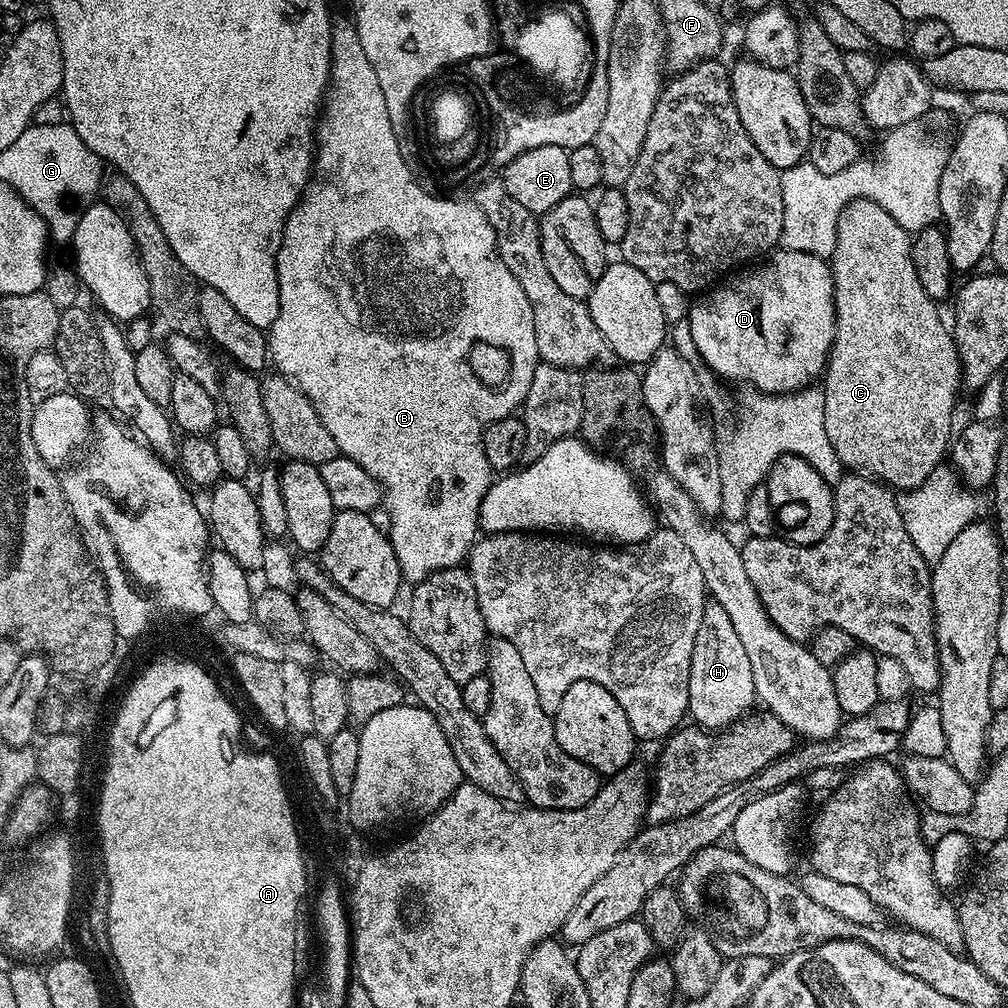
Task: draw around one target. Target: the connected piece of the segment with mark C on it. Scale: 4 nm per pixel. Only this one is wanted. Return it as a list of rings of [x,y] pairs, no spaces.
[[[852,200],[842,210],[836,227],[836,241],[830,257],[832,281],[834,282],[834,306],[836,307],[836,329],[834,342],[828,355],[828,363],[822,373],[822,391],[824,393],[824,413],[826,414],[826,438],[830,438],[830,446],[840,459],[845,469],[856,474],[871,476],[881,484],[893,490],[907,490],[920,487],[930,478],[936,466],[945,459],[954,436],[952,415],[956,412],[956,395],[962,392],[962,377],[960,374],[960,359],[956,349],[956,341],[952,339],[951,331],[944,328],[944,320],[940,317],[937,301],[931,300],[922,290],[922,282],[918,282],[918,270],[914,270],[912,261],[912,236],[878,202],[873,200]]]

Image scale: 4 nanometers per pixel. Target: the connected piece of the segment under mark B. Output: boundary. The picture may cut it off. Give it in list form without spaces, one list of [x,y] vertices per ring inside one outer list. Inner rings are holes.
[[[337,19],[332,25],[332,78],[316,129],[314,171],[299,204],[284,223],[284,237],[276,255],[280,305],[278,318],[274,318],[272,327],[266,332],[268,355],[271,367],[276,367],[273,369],[279,375],[287,376],[304,391],[306,398],[310,398],[314,410],[318,410],[318,418],[322,418],[322,426],[326,426],[334,442],[338,442],[340,455],[358,462],[366,474],[380,483],[382,507],[389,512],[386,535],[392,543],[394,558],[398,558],[401,577],[405,581],[419,582],[432,572],[463,565],[476,543],[481,531],[482,498],[494,479],[482,446],[484,431],[490,422],[513,415],[523,405],[540,355],[534,342],[534,310],[530,310],[530,298],[526,298],[526,290],[522,290],[518,278],[506,270],[506,262],[502,262],[498,254],[496,235],[490,222],[486,222],[486,214],[482,214],[474,202],[443,200],[427,192],[416,181],[400,148],[403,148],[402,141],[394,134],[378,74],[374,74],[374,66],[370,66],[370,58],[366,58],[366,50],[362,50],[356,25],[351,19]]]

